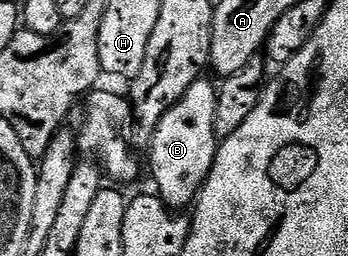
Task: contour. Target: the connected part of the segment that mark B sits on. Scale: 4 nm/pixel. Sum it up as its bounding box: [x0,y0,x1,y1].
[147,79,219,211]

